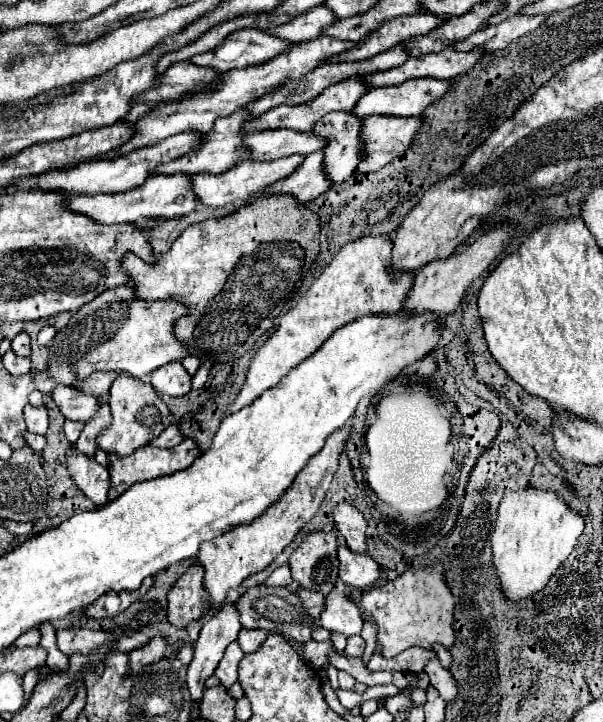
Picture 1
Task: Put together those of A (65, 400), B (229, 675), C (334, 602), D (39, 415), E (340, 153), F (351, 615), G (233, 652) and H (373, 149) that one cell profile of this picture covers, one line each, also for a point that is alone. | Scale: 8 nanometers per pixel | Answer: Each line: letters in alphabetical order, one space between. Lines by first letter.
A
B G
C F
D
E
H

